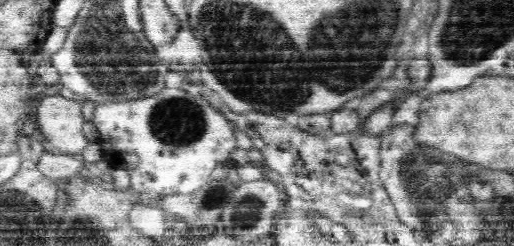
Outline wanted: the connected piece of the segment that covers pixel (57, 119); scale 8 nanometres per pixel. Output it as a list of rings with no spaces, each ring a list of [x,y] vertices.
[[[49,93],[49,96],[44,96],[36,112],[37,115],[37,130],[43,134],[52,144],[52,149],[61,153],[76,154],[83,151],[89,141],[83,134],[83,111],[81,103],[76,100],[66,99],[60,94]]]

